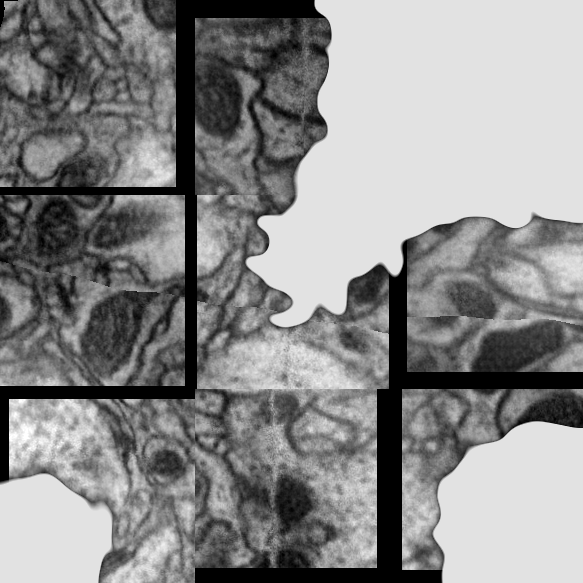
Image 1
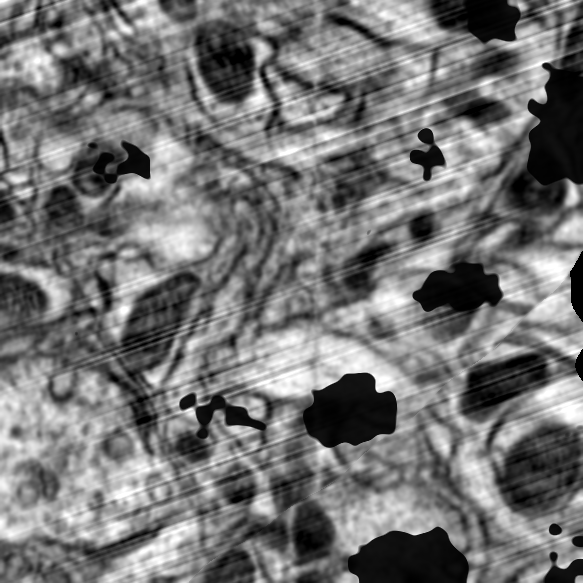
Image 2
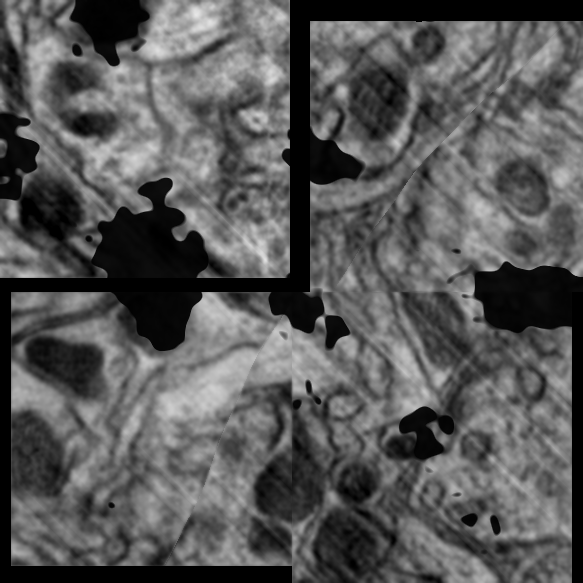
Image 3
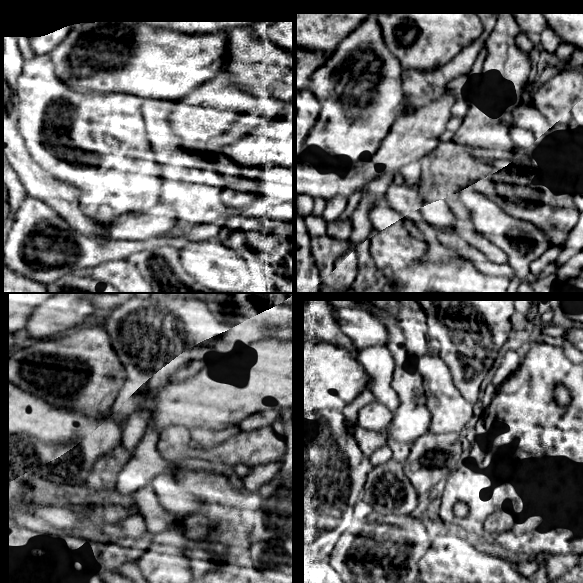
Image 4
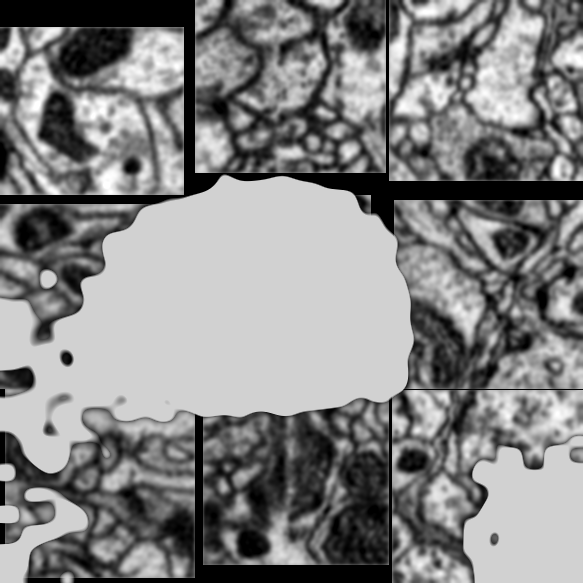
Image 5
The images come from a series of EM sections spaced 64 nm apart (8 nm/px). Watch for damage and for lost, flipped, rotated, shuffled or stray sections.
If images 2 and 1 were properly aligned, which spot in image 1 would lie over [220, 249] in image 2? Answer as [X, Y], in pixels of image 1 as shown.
[226, 264]

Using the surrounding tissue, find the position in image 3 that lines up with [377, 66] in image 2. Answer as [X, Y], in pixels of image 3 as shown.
[206, 79]

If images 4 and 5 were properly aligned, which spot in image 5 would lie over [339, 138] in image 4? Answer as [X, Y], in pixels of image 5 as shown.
[349, 90]

